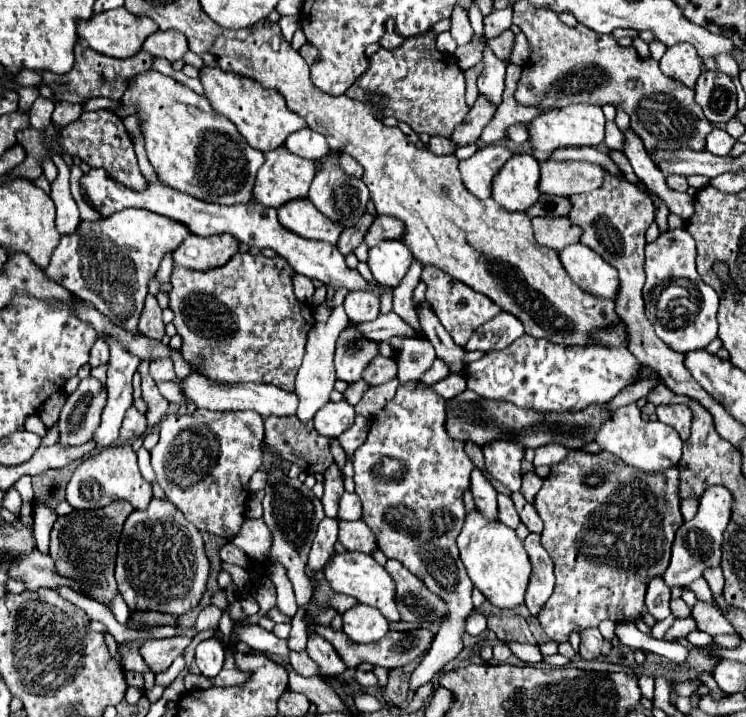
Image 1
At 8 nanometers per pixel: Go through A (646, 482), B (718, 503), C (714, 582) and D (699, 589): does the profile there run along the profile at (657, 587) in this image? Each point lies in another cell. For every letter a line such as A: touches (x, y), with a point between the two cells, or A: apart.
A: touches (646, 590)
B: touches (665, 583)
C: apart
D: apart

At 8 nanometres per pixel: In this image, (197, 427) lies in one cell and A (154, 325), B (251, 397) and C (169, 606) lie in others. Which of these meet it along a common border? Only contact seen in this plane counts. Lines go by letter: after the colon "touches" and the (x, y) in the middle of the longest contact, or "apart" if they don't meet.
A: apart
B: touches (231, 410)
C: touches (183, 514)

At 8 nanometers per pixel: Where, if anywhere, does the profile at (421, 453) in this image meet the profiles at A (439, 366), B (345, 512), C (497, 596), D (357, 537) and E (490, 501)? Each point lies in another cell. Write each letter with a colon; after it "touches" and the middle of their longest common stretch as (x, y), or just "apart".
A: touches (425, 383)
B: touches (360, 502)
C: touches (459, 552)
D: touches (370, 530)
E: touches (469, 477)

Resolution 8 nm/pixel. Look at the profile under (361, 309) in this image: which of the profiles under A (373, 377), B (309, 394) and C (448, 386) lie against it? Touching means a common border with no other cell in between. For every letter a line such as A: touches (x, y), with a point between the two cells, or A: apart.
A: apart
B: touches (346, 313)
C: apart

